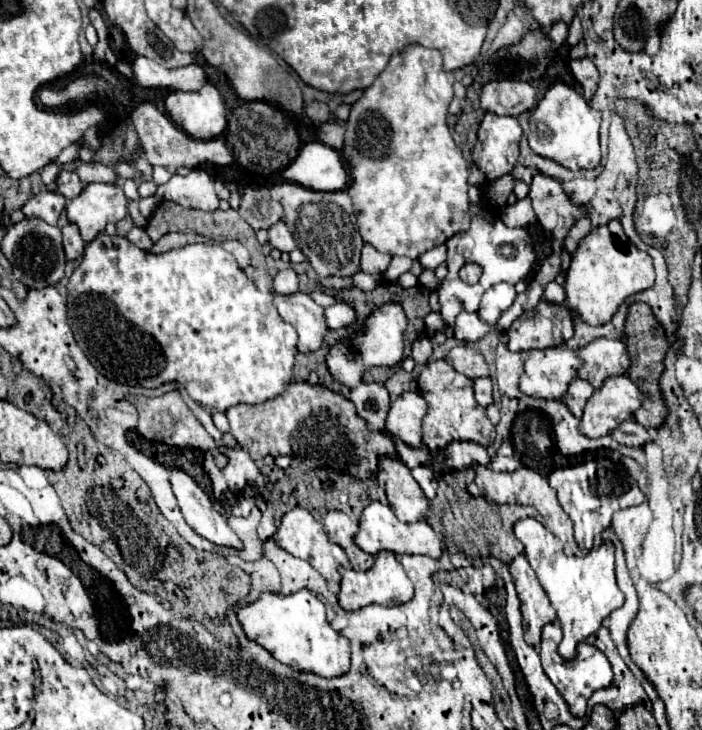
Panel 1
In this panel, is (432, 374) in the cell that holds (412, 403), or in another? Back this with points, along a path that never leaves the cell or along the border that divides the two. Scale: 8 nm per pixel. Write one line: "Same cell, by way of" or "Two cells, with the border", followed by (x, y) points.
Two cells, with the border (415, 390), (417, 393), (420, 393), (422, 395), (422, 398), (424, 398), (426, 404), (428, 404), (428, 413), (424, 416), (422, 424), (423, 446)

